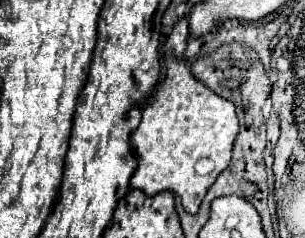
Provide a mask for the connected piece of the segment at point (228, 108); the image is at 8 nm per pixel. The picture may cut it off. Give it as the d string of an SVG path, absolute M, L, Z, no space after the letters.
M181 18L161 48L165 74L143 104L141 124L131 132L131 146L137 158L131 188L137 188L147 196L169 190L181 198L181 204L189 214L195 214L207 188L231 160L233 140L239 134L239 120L235 106L229 100L217 96L191 76L183 60L187 38L187 18Z

